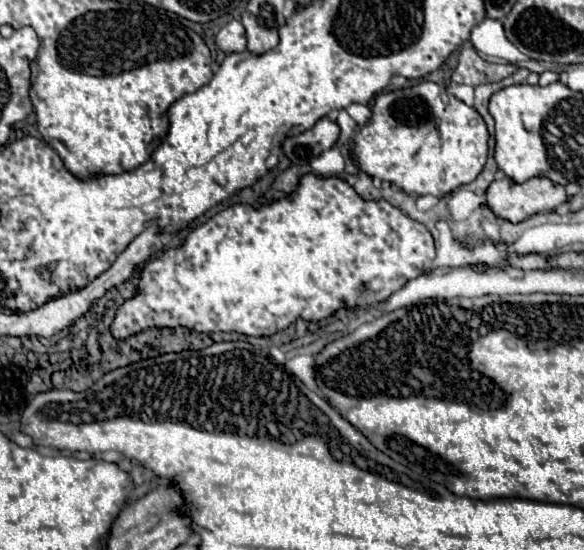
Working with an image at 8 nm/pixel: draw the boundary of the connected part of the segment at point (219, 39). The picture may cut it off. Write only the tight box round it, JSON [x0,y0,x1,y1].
[215,20,247,54]

